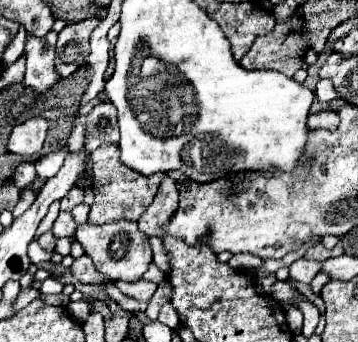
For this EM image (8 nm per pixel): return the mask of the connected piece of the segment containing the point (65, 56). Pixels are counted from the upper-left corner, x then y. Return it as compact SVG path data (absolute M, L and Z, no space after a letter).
M86 18L76 24L64 26L62 32L58 32L56 42L56 72L66 78L74 70L86 64L86 58L90 54L88 38L90 32L98 26L98 18Z

